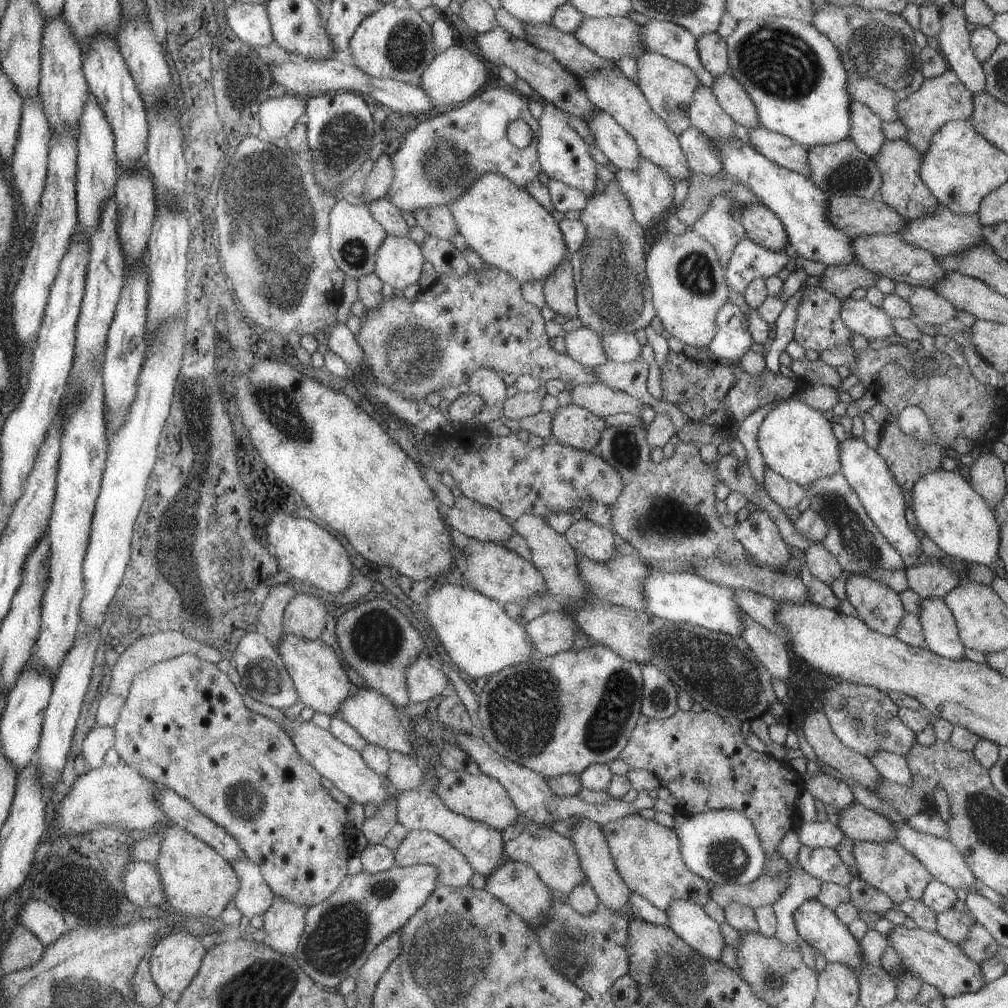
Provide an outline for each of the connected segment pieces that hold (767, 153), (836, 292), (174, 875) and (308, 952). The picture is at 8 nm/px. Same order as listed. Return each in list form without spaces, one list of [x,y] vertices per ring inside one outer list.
[[[764,126],[747,129],[750,146],[771,162],[787,170],[808,176],[806,149],[782,134]]]
[[[851,262],[846,265],[825,267],[823,274],[818,278],[819,287],[830,292],[841,302],[843,298],[849,297],[853,289],[873,287],[877,277],[857,263]]]
[[[175,824],[166,826],[160,833],[160,849],[153,865],[161,876],[165,900],[176,912],[217,919],[239,886],[232,866],[208,844],[181,830]]]
[[[411,865],[391,867],[386,871],[366,873],[361,870],[356,875],[345,875],[339,886],[325,899],[307,908],[305,928],[299,937],[295,960],[299,968],[318,985],[337,988],[347,976],[356,978],[369,953],[392,932],[399,931],[417,912],[427,897],[439,885],[436,880],[437,869],[433,865]]]

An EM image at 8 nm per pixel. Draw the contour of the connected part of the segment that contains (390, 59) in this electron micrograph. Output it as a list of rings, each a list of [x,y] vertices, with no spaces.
[[[383,3],[375,12],[363,17],[349,39],[348,50],[351,57],[350,63],[365,74],[378,79],[401,81],[414,87],[417,86],[421,74],[436,55],[432,27],[421,18],[416,10],[411,7],[398,8],[392,3]]]

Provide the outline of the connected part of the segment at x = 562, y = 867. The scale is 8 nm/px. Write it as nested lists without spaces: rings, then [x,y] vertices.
[[[528,820],[522,833],[516,838],[504,842],[503,848],[507,858],[512,861],[523,861],[529,867],[534,868],[541,882],[551,891],[566,894],[571,887],[586,880],[572,842],[549,830],[545,825],[537,826]]]

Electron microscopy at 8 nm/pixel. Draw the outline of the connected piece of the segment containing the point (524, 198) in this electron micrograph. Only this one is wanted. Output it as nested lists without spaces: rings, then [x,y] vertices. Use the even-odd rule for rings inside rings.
[[[485,173],[478,176],[474,183],[462,192],[458,199],[446,204],[451,212],[459,233],[467,247],[474,250],[481,260],[499,270],[505,271],[510,277],[521,284],[535,279],[543,280],[551,272],[555,272],[563,259],[567,259],[566,248],[558,223],[551,213],[527,193],[524,187],[513,184],[499,173]]]

